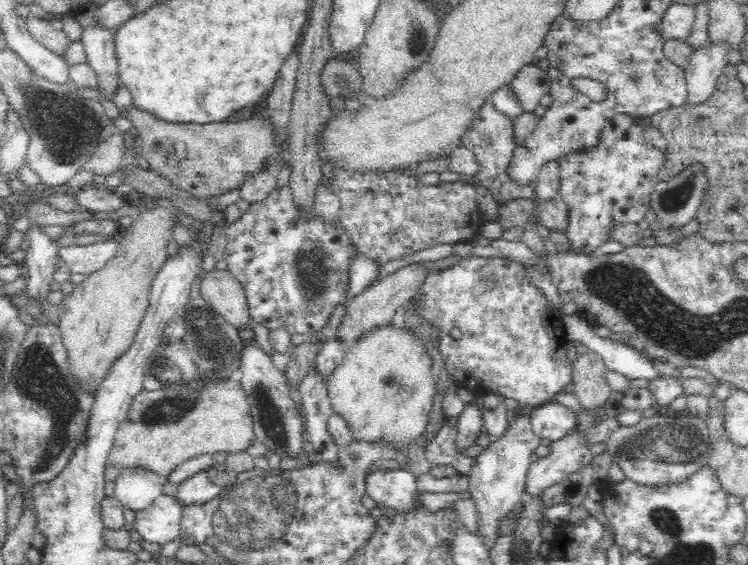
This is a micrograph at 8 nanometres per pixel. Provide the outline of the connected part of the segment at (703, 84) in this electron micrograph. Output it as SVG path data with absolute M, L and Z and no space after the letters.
M708 46L694 52L689 66L685 69L685 84L687 87L684 107L695 107L704 104L712 98L717 79L725 68L725 50L717 46Z

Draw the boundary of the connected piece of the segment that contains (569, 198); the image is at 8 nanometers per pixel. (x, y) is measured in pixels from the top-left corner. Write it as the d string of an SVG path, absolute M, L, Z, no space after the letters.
M616 114L607 119L604 128L598 134L595 146L582 149L557 162L559 176L559 195L569 208L569 227L565 232L573 250L578 254L597 254L599 247L606 242L608 230L612 224L622 222L638 223L650 210L650 194L658 184L658 172L664 167L665 155L646 142L639 118L630 114Z

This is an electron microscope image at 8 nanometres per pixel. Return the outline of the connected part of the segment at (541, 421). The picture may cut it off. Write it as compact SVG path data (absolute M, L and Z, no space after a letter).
M556 401L532 408L529 419L536 436L554 443L578 426L574 413Z

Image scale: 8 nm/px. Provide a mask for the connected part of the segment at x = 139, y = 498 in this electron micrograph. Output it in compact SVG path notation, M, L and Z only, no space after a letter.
M128 467L120 470L115 478L114 497L123 508L140 511L151 506L162 496L166 476L157 475L144 467Z

